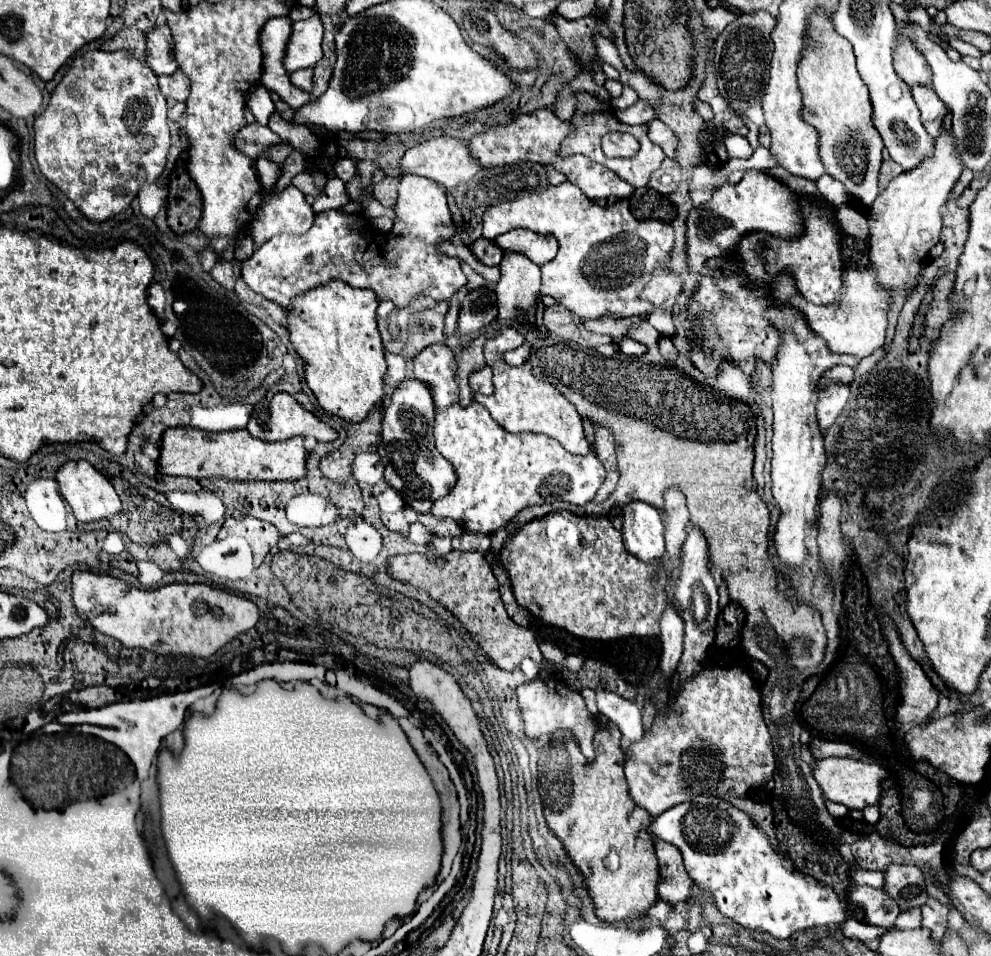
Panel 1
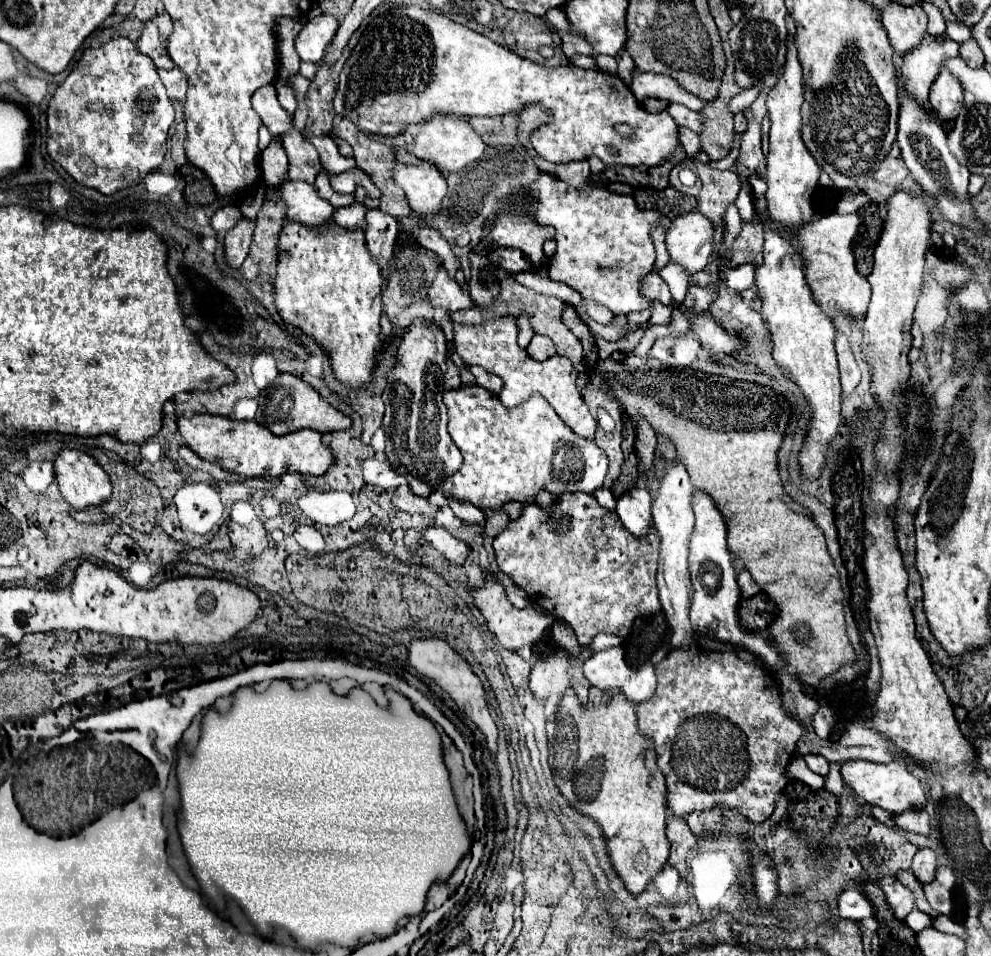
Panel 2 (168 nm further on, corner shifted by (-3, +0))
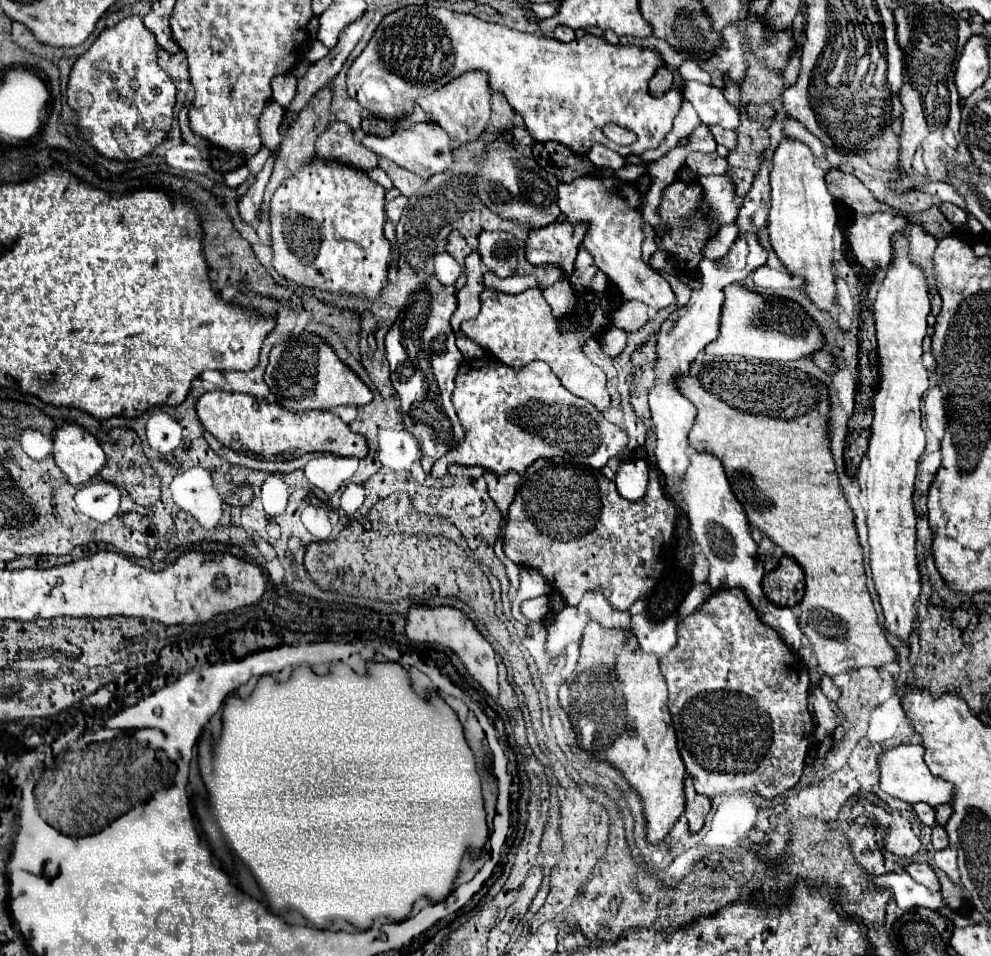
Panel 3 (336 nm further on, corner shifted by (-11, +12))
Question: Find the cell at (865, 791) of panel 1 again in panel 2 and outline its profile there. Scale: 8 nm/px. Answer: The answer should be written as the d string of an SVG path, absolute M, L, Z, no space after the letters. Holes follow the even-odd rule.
M851 760L841 768L845 784L855 790L867 804L881 806L889 810L891 814L901 814L905 810L923 810L927 806L927 796L921 786L921 782L909 772L909 766L905 762L889 762L889 764L877 764L867 760Z

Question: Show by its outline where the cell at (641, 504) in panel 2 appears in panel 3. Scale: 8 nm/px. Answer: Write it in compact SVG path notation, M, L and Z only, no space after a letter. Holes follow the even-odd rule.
M645 460L621 462L619 468L617 468L615 484L617 484L617 492L619 492L625 500L639 502L639 500L645 496L647 484L649 484L647 462L645 462Z

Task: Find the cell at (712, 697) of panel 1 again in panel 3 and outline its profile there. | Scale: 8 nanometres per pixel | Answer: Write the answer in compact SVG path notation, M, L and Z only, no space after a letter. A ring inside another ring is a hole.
M719 590L679 624L677 644L659 662L669 688L669 712L677 734L677 748L693 778L695 792L713 798L727 792L757 792L773 800L791 790L803 772L805 750L813 736L807 710L809 674L773 628L759 622L741 590Z

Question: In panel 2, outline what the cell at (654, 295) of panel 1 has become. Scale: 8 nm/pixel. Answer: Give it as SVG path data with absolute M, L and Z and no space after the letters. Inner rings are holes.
M699 210L681 214L675 220L671 220L671 228L667 230L665 242L667 242L671 262L683 266L691 274L697 274L707 266L707 258L713 252L713 222L707 216L703 216Z

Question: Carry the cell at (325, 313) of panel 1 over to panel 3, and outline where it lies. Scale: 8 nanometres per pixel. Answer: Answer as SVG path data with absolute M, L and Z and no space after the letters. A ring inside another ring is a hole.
M311 160L299 174L287 178L271 200L271 250L273 268L289 282L341 296L361 296L375 302L387 282L391 246L383 236L385 190L367 178L363 170L343 164L323 164Z

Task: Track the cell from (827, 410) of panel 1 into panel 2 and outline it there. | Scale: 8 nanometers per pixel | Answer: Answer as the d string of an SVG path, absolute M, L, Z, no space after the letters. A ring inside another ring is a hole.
M839 330L837 332L837 360L839 360L839 370L841 370L841 386L843 394L851 394L851 390L859 384L859 368L857 362L853 360L851 346L847 342L847 336Z

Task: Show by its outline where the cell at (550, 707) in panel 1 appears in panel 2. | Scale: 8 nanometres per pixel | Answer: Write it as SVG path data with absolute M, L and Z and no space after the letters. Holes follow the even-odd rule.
M557 644L557 652L545 660L539 660L531 670L531 692L537 698L547 698L549 694L559 694L573 686L583 706L587 704L587 692L591 682L583 674L583 664L593 656L591 646L579 646L579 654L573 656L561 644Z

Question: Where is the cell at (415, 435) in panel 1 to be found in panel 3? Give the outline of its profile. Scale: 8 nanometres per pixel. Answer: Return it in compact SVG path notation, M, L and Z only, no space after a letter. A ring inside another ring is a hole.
M431 276L423 288L409 296L405 310L385 338L391 384L401 400L405 430L419 442L421 466L425 472L429 472L433 464L465 436L451 404L451 392L455 390L453 378L463 362L463 356L455 346L455 334L449 326L455 308L455 286L443 286L435 280L435 276Z

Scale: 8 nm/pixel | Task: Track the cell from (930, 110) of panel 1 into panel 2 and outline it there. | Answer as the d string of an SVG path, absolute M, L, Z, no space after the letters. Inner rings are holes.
M941 70L931 86L931 106L939 120L951 120L963 106L963 84L949 70Z

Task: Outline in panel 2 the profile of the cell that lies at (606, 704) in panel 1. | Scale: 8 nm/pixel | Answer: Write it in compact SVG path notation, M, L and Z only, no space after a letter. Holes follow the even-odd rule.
M607 648L597 652L583 666L589 682L601 690L621 690L629 700L641 704L655 690L655 666L645 660L639 668L627 664L625 648Z

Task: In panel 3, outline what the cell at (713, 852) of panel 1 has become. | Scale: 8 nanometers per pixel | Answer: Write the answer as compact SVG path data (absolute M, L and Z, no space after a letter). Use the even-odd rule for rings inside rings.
M907 872L881 874L881 876L875 876L875 880L871 884L873 884L873 888L879 888L879 892L889 890L893 900L897 902L897 906L901 910L909 910L913 906L923 906L923 908L929 908L929 910L937 910L939 906L945 904L941 900L939 892L931 894L925 886L917 884Z

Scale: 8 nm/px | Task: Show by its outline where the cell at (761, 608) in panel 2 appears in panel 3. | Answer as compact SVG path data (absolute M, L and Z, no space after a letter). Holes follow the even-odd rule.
M783 556L779 566L765 574L763 578L763 592L767 600L771 600L775 606L797 606L803 598L805 590L805 576L799 564L793 558Z

